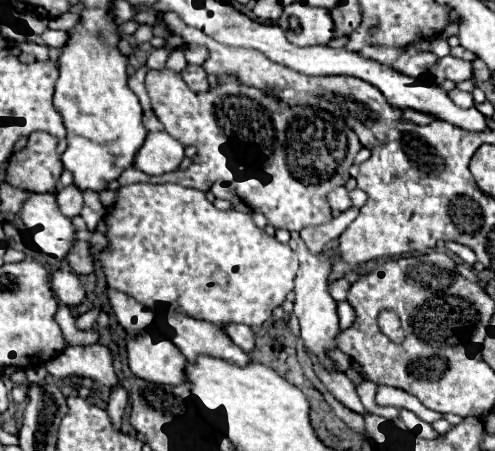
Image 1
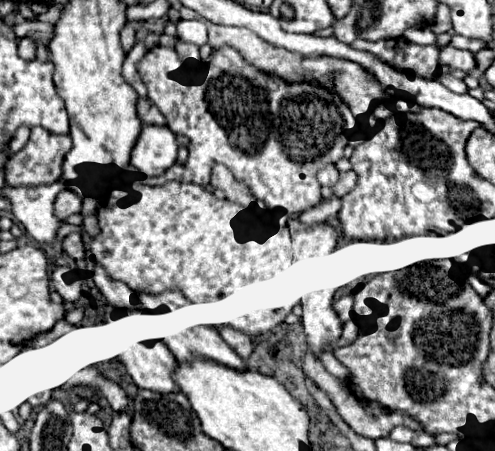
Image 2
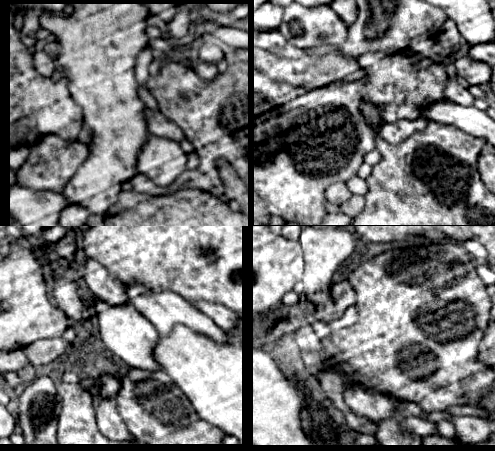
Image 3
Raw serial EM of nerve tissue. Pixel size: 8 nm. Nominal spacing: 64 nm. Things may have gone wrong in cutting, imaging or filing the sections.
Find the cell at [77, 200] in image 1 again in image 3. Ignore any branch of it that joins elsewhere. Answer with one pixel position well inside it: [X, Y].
[74, 217]

